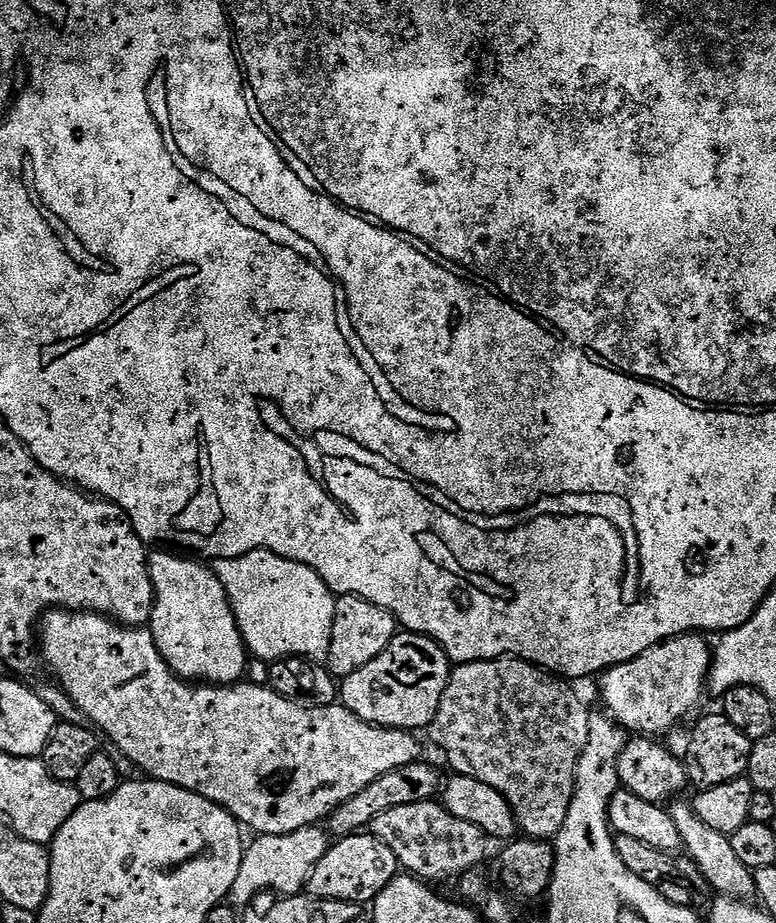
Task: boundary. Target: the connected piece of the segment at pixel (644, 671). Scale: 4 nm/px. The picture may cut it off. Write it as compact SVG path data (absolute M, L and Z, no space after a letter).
M700 634L672 636L638 658L609 668L599 677L603 711L629 733L649 738L663 737L663 732L678 727L706 692L713 649L704 640Z

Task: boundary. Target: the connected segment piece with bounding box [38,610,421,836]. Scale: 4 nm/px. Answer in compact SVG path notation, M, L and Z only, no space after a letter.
M49 610L44 613L42 619L38 624L38 656L42 661L42 664L45 664L50 671L56 675L55 683L59 687L64 689L64 692L67 694L74 706L76 707L77 713L82 717L93 729L105 732L106 735L112 739L112 744L129 760L132 764L137 764L141 768L143 775L150 780L161 780L167 784L173 784L178 786L182 790L190 790L194 794L198 794L202 798L206 798L210 802L214 802L218 806L222 806L225 810L230 813L235 820L240 823L245 829L253 828L253 833L259 834L261 836L273 836L274 834L290 834L294 830L302 830L303 828L310 828L316 825L319 825L321 822L327 821L328 817L331 816L332 812L338 807L342 806L342 802L346 802L350 798L354 798L354 794L358 794L358 790L366 790L366 786L370 786L370 782L374 782L374 778L382 778L382 774L386 774L390 770L398 770L398 766L406 766L407 764L412 764L415 760L421 755L420 748L416 745L416 740L411 731L405 730L403 728L380 728L376 724L371 724L366 722L362 718L358 718L350 710L346 710L344 705L337 702L331 704L328 708L307 708L306 706L298 706L294 702L290 702L286 698L282 698L278 693L273 692L271 688L267 686L261 686L258 684L250 684L247 682L237 682L231 686L197 686L195 683L181 680L175 672L171 672L168 669L168 664L162 658L162 654L158 650L156 645L156 639L152 637L151 631L144 626L125 626L123 624L117 624L115 620L101 616L98 612L69 612L67 610Z

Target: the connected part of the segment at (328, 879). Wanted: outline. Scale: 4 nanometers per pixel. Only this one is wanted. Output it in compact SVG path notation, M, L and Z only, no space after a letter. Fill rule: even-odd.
M357 834L355 836L341 836L322 854L322 860L314 866L306 883L307 895L316 900L341 900L361 906L371 905L382 890L386 890L388 883L401 871L398 858L394 858L394 852L386 842L382 842L377 836L371 834Z

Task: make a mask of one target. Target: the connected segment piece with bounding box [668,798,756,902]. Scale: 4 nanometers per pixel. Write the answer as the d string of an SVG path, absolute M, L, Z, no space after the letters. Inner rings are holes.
M676 798L671 801L668 808L670 818L674 826L678 826L678 838L680 839L680 848L689 856L690 859L698 866L702 878L706 878L709 889L721 897L730 900L751 901L756 894L754 886L754 871L747 868L743 862L737 858L732 837L726 834L718 834L718 830L706 826L696 811L693 810L691 803L684 798Z

